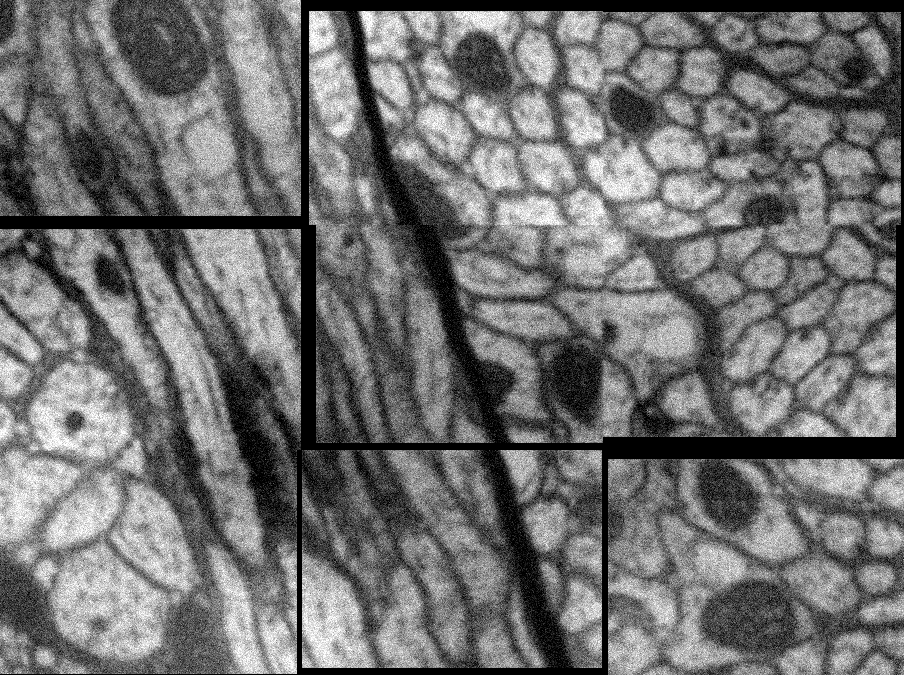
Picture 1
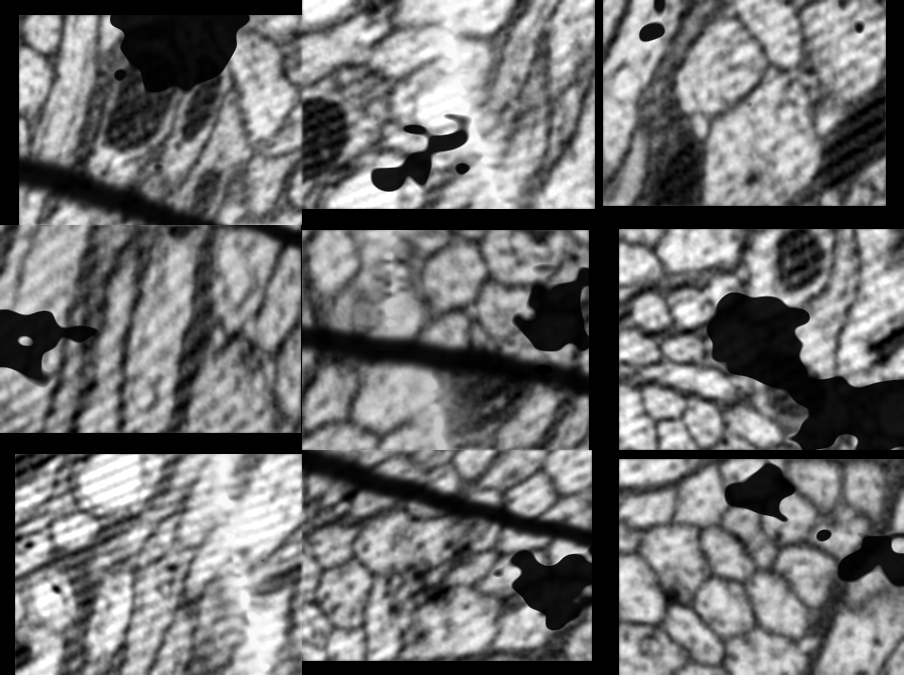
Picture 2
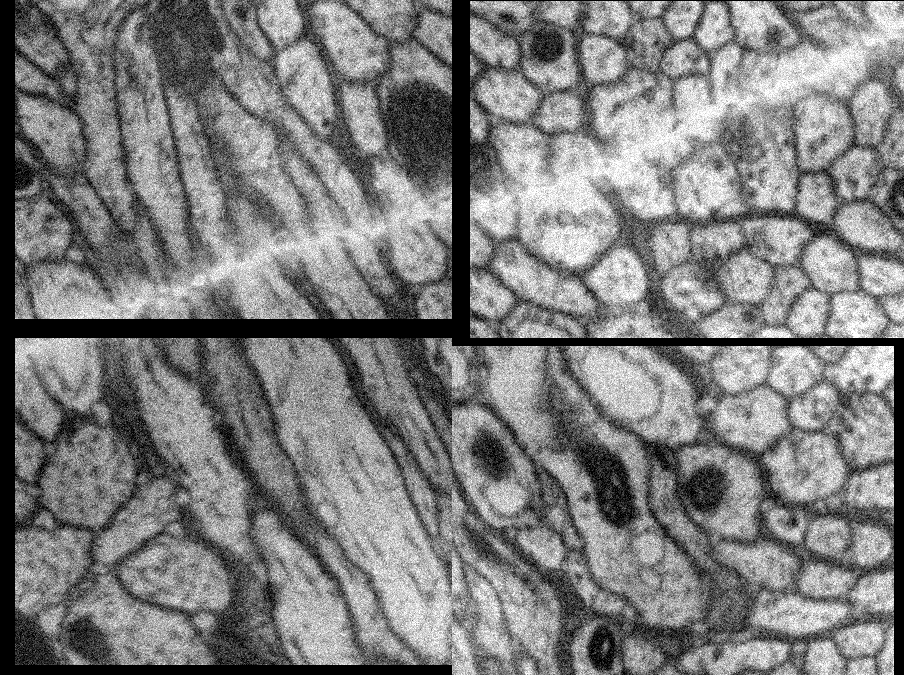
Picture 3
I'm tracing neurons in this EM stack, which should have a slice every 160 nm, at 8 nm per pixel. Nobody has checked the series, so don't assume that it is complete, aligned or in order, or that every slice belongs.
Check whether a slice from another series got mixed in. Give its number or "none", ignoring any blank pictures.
none

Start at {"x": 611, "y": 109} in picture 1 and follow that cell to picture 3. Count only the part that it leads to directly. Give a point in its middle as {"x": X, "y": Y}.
{"x": 646, "y": 41}

